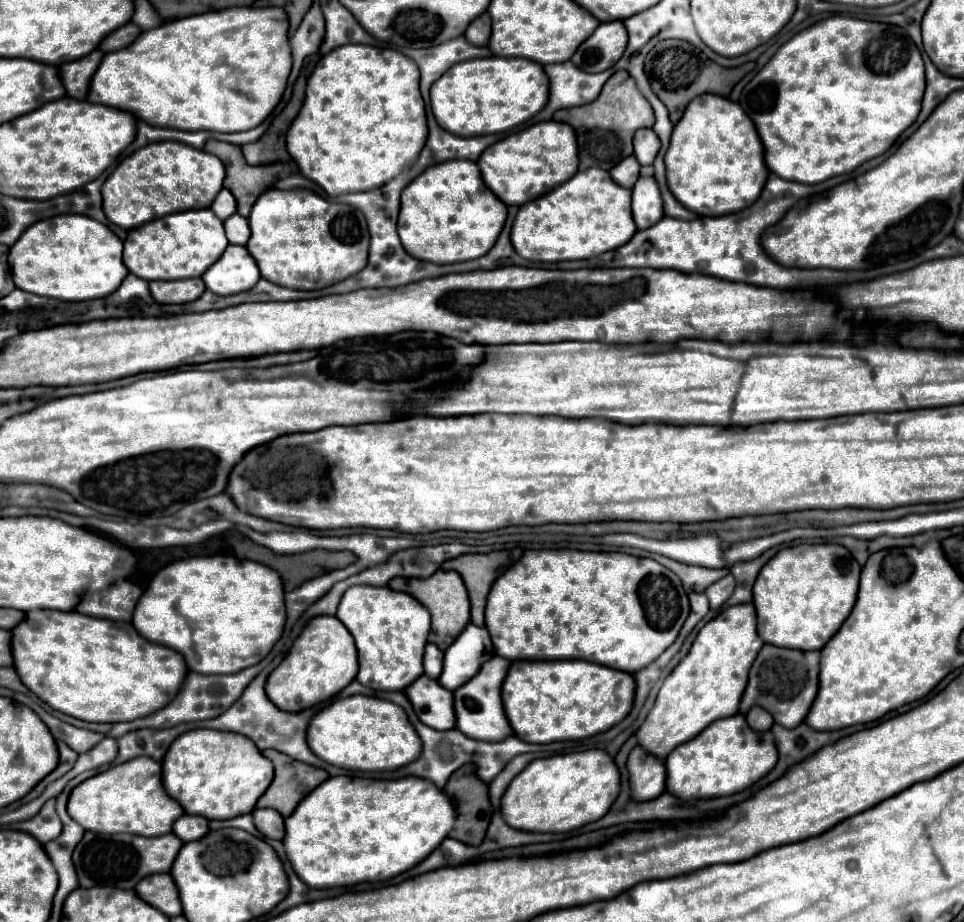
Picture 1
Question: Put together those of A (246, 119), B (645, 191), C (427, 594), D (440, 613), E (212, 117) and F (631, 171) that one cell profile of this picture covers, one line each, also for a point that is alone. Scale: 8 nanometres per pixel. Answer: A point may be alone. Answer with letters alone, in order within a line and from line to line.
A E
B
C D
F

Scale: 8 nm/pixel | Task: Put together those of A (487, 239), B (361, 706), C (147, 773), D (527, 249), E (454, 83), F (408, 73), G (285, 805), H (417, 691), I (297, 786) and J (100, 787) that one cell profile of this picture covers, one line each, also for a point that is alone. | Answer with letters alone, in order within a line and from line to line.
A
B
C J
D
E
F
G I
H

